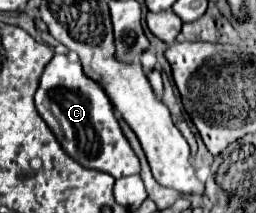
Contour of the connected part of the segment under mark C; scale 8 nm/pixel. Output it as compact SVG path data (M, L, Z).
M54 54L40 76L34 100L38 114L58 138L62 150L78 164L106 172L114 178L140 172L140 162L114 118L114 108L106 98L106 92L94 80L84 76L80 62L74 64L66 54Z

